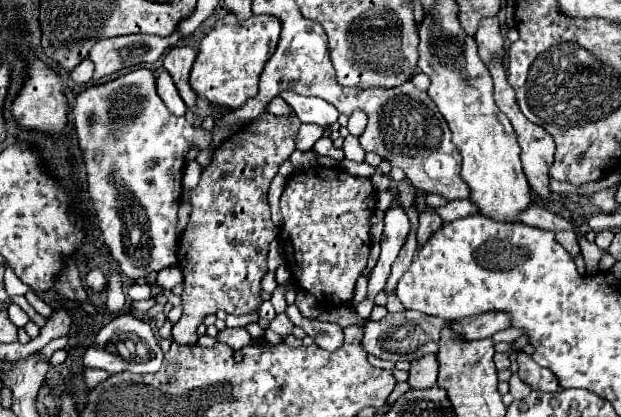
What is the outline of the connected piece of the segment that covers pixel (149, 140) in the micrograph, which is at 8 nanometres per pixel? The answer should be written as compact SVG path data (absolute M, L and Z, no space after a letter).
M146 68L128 72L102 86L86 88L76 96L72 120L74 116L88 170L88 190L108 252L118 262L120 272L126 278L144 282L148 274L160 272L176 262L176 212L182 200L184 156L192 144L196 144L198 150L206 150L210 146L212 134L204 128L194 128L190 122L186 122L186 118L178 118L168 112L156 94L154 72Z

